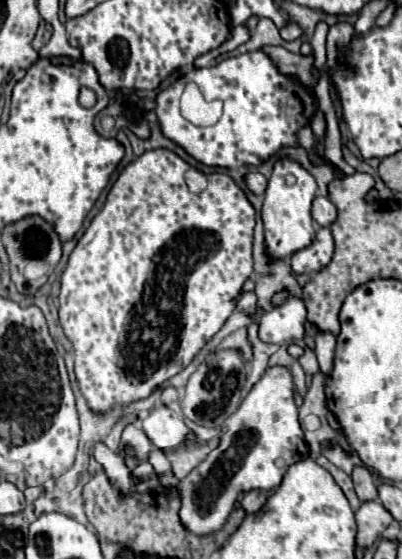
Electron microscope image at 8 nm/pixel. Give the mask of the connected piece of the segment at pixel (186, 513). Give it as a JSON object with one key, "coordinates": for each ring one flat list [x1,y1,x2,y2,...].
{"coordinates":[[269,366,243,398,237,412,227,418,227,430,221,436,219,448,179,482,179,496,183,498,179,516,193,534,211,534,219,530,227,514,235,508,239,494,277,488,287,468,309,456,293,396,295,384,291,370,287,366]]}

